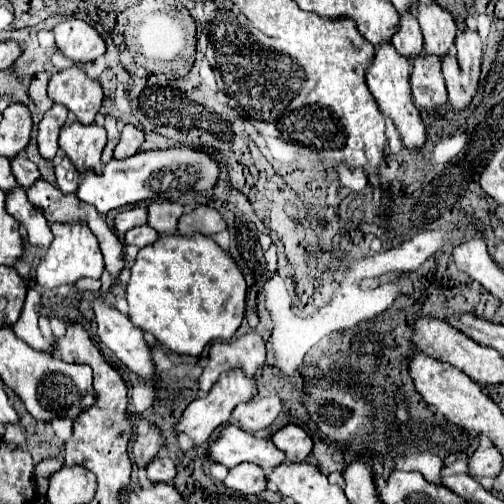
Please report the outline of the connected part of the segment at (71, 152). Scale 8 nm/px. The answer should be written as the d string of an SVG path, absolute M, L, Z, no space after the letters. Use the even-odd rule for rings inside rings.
M74 122L70 126L64 126L60 132L60 148L80 174L88 170L92 170L94 174L104 172L104 164L100 160L104 146L106 130L96 124L84 126L80 122Z

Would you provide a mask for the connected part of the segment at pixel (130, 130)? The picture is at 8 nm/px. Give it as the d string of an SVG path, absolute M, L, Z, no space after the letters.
M126 124L120 134L120 142L114 148L114 158L124 160L128 156L134 156L144 142L144 132L132 124Z

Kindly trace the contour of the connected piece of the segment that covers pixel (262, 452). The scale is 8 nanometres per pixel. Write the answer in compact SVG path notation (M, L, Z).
M226 426L220 438L210 444L208 454L214 462L220 462L228 468L234 468L242 462L254 462L268 474L286 460L286 454L278 450L272 440L256 438L236 426Z

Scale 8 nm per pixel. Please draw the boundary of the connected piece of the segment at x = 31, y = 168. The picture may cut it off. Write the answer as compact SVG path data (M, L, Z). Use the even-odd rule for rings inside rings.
M24 154L16 156L16 160L12 160L12 172L14 172L16 182L18 182L22 188L30 188L30 186L40 178L40 172L38 172L36 164L30 162Z

